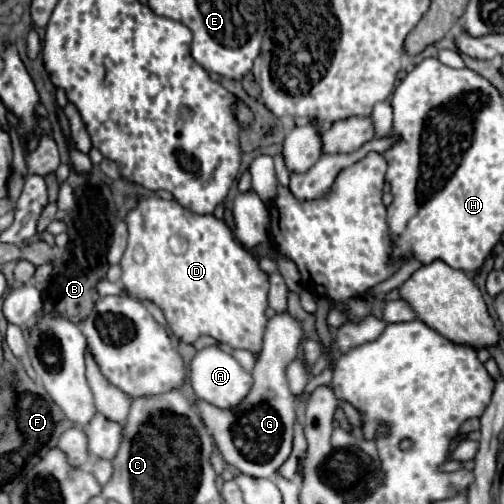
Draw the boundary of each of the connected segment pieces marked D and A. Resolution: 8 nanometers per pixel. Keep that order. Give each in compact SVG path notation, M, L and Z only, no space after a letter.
M140 198L138 206L126 216L128 222L128 246L122 256L122 284L132 298L152 300L166 314L170 330L186 344L194 344L200 336L212 336L232 348L244 348L254 354L262 350L262 338L266 328L266 292L268 276L258 268L254 256L250 256L242 244L234 238L224 220L214 216L200 216L186 212L174 200L152 198L154 210L148 198Z
M216 346L196 352L194 360L190 362L190 382L200 400L218 408L236 408L252 388L250 372L246 372L228 352L222 352Z

